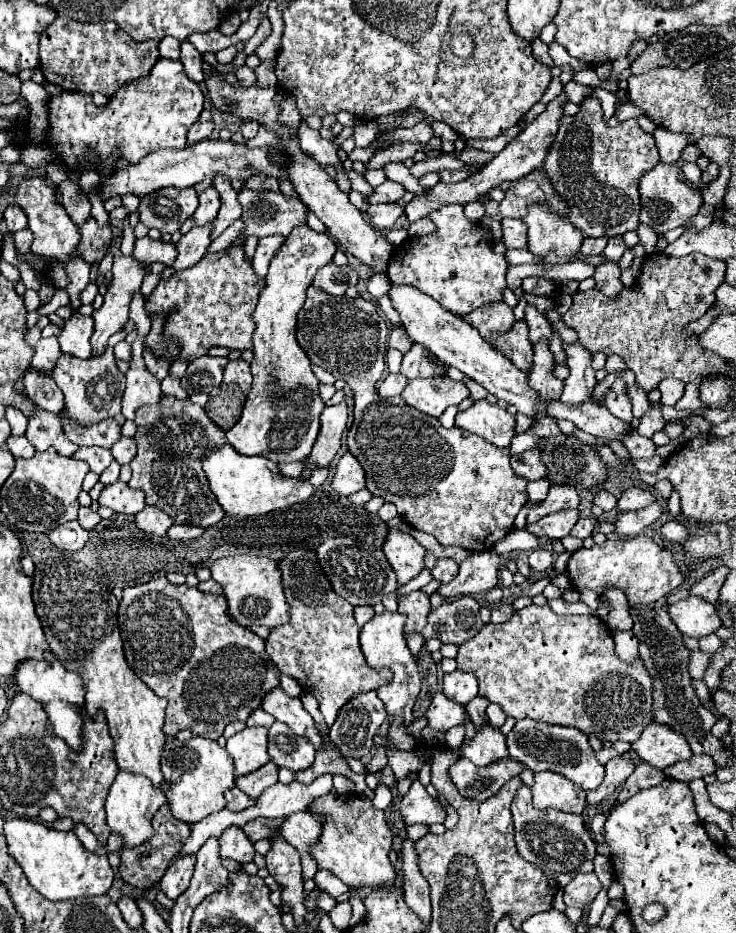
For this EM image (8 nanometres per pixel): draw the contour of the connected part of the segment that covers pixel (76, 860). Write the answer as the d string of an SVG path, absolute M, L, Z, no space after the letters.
M7 819L3 825L3 835L7 841L7 853L19 863L23 875L49 901L65 901L87 895L105 895L113 885L113 869L107 855L95 855L83 849L75 833L55 831L39 821L31 819Z

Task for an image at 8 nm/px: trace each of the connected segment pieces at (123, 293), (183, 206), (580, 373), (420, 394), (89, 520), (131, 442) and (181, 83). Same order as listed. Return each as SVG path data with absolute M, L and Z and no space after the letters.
M118 238L115 243L112 243L110 248L114 256L113 269L111 269L111 273L113 273L113 285L107 289L103 305L101 305L97 311L93 311L93 315L91 315L93 321L95 321L95 331L93 331L93 335L91 335L93 357L103 355L103 351L107 349L107 341L109 341L109 337L111 337L113 333L121 331L123 325L129 321L129 301L131 301L133 293L139 291L141 281L143 281L143 277L145 277L145 273L147 273L147 269L143 269L141 263L139 263L137 259L133 259L133 257L125 257L125 255L121 253L119 250L120 244L121 239Z
M165 187L151 195L145 195L139 205L141 223L149 229L173 235L199 207L199 195L193 187L175 189Z
M579 341L575 343L563 343L563 351L567 353L567 367L569 377L565 379L565 389L561 395L563 403L569 405L581 405L583 401L591 399L595 381L595 371L591 367L591 355L587 347L583 347Z
M429 377L411 379L401 395L407 405L439 417L449 405L459 405L465 397L469 397L469 391L463 383L457 383L451 377Z
M81 507L79 523L81 523L83 529L93 529L99 521L101 521L101 515L97 515L93 509L85 509L85 507Z
M121 437L121 439L111 447L111 453L113 453L113 459L115 459L119 465L129 465L131 459L135 457L135 453L137 453L137 449L135 449L135 439Z
M159 59L147 77L119 89L105 109L95 107L93 99L83 93L63 91L51 97L47 141L55 153L55 163L63 163L67 169L83 171L89 167L91 153L105 159L113 149L119 149L129 163L139 163L151 151L185 147L187 131L203 111L203 101L203 91L185 75L181 61Z

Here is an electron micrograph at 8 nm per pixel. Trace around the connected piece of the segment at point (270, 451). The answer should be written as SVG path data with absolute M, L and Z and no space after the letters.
M295 227L287 243L273 257L267 287L259 295L255 319L255 357L251 361L253 385L241 419L227 431L227 441L243 455L263 455L275 463L303 461L317 439L319 415L325 409L319 397L319 381L311 371L311 361L295 339L297 311L305 303L305 289L313 283L317 269L327 265L337 247L329 235L315 233L311 227Z

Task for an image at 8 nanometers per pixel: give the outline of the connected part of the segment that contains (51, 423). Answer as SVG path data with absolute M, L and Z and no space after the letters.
M43 409L35 411L35 417L29 419L25 437L31 441L31 445L37 451L45 451L47 447L55 447L59 455L71 457L79 449L75 443L71 443L65 437L65 431L63 431L59 415L43 411Z

